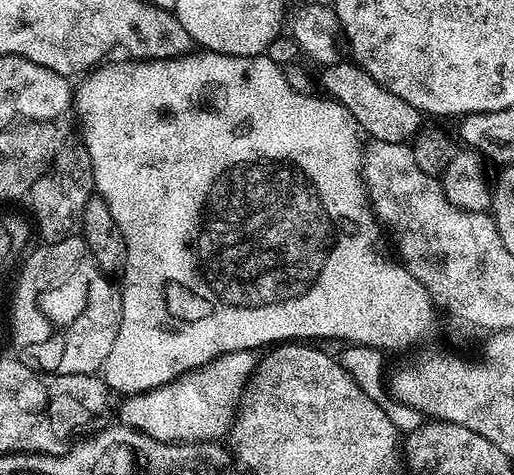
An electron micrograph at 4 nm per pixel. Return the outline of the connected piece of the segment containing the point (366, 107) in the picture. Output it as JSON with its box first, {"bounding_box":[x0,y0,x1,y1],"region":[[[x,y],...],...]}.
{"bounding_box":[322,61,425,144],"region":[[[338,61],[322,68],[323,87],[327,90],[324,92],[336,103],[349,109],[356,123],[366,134],[368,131],[371,139],[410,144],[420,134],[422,127],[419,126],[425,122],[423,112],[409,105],[409,101],[401,101],[401,97],[389,93],[389,89],[377,85],[377,81],[373,81],[373,77],[369,77],[354,61],[346,62]]]}

